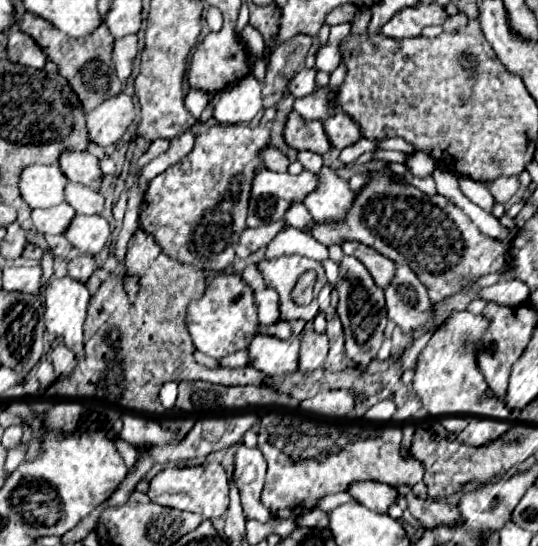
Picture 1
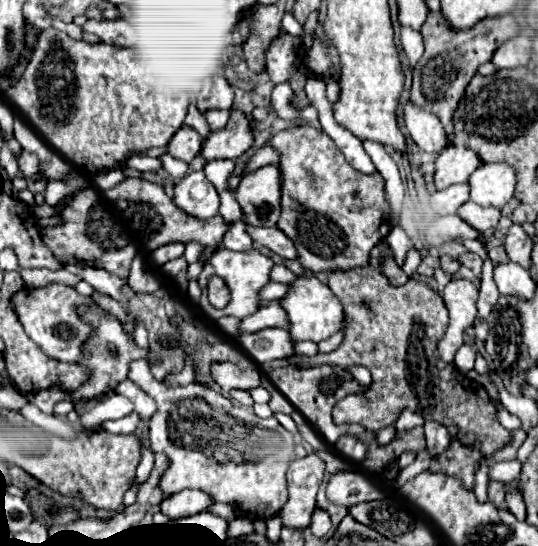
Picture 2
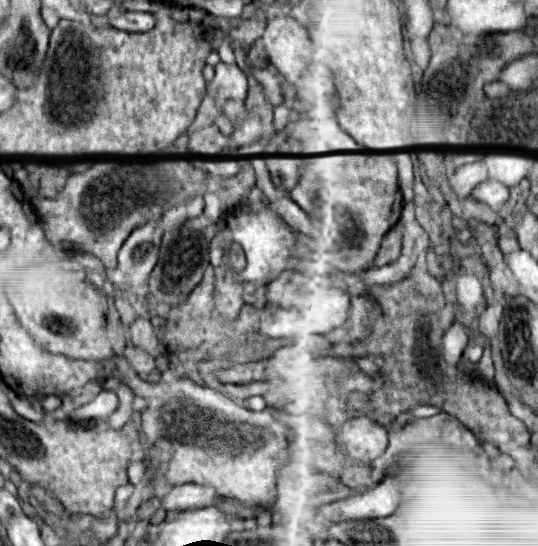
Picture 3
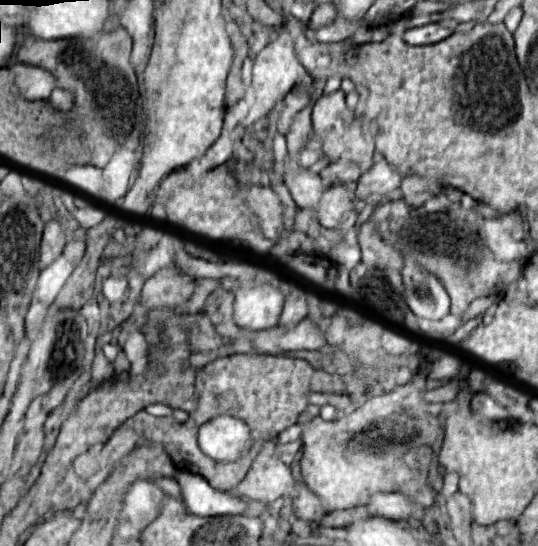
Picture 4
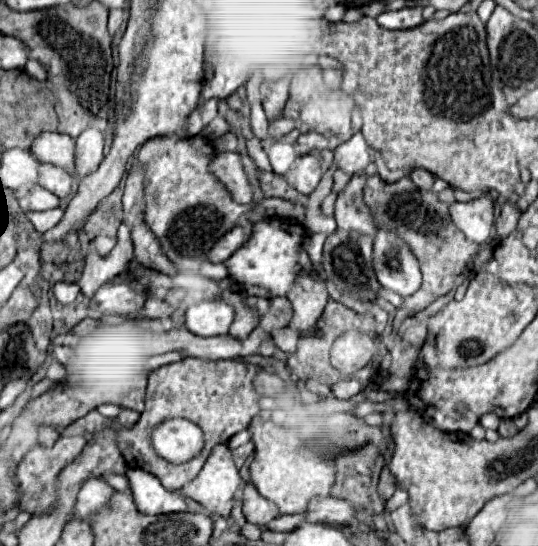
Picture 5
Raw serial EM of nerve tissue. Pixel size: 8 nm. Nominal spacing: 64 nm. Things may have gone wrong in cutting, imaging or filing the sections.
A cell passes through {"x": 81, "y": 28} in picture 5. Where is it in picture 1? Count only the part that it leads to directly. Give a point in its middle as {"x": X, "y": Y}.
{"x": 88, "y": 65}

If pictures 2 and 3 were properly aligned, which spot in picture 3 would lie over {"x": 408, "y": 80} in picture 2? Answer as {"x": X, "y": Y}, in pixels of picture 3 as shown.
{"x": 413, "y": 95}

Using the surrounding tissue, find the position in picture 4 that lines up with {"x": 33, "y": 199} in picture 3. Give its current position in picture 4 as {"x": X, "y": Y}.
{"x": 535, "y": 240}

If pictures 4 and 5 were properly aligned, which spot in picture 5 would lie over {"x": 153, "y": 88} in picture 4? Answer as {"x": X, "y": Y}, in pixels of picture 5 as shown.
{"x": 128, "y": 61}

